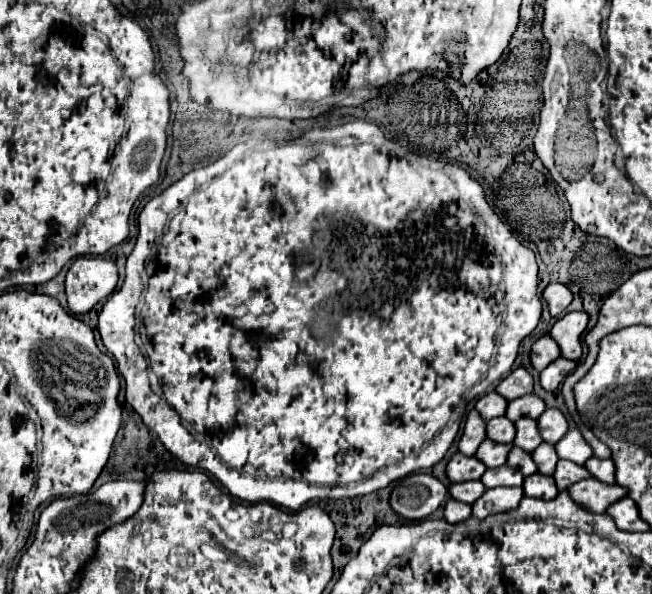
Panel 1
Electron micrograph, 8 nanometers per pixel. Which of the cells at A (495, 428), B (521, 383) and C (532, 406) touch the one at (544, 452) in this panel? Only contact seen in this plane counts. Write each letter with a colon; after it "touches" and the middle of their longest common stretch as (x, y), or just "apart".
A: apart
B: apart
C: apart

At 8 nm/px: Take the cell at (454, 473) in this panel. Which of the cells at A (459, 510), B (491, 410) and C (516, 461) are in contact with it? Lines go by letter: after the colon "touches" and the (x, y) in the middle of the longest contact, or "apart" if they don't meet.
A: apart
B: apart
C: apart

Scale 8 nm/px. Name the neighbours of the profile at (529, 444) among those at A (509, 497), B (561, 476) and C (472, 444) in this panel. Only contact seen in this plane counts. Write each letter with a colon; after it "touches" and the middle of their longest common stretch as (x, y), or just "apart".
A: apart
B: apart
C: apart

